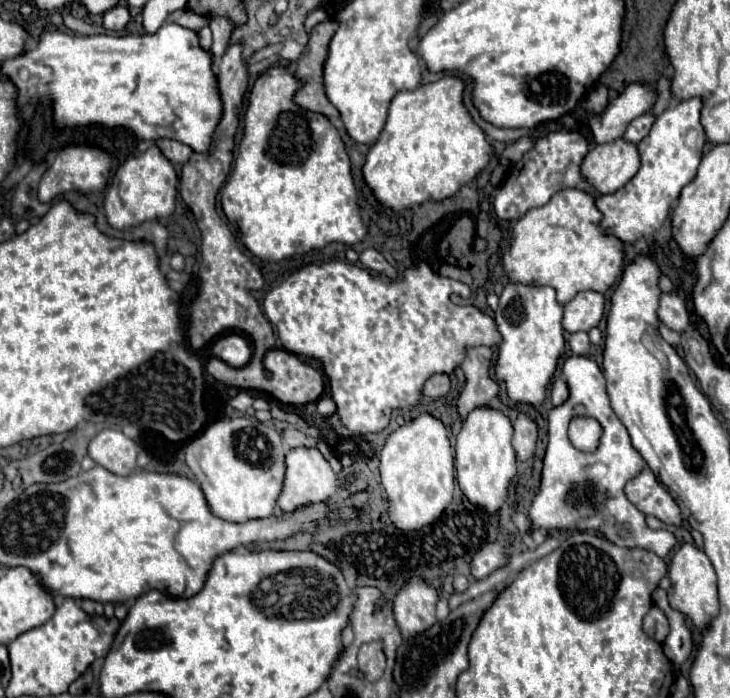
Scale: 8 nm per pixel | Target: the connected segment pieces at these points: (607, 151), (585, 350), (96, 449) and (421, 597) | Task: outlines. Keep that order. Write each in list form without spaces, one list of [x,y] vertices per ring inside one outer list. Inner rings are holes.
[[[616,139],[606,145],[596,145],[582,161],[580,173],[602,195],[624,187],[638,171],[640,159],[636,145]]]
[[[584,331],[572,333],[568,343],[570,343],[570,349],[574,355],[588,355],[590,353],[590,339],[588,339],[588,333],[584,333]]]
[[[116,429],[100,431],[90,441],[88,455],[96,465],[122,477],[136,469],[136,443]]]
[[[412,577],[394,599],[394,619],[404,639],[424,633],[436,623],[438,593],[420,577]]]

